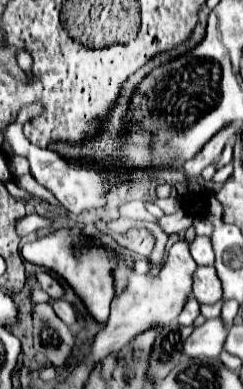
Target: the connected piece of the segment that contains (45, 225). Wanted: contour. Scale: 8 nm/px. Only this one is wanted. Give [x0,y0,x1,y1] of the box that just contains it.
[17,213,55,233]

